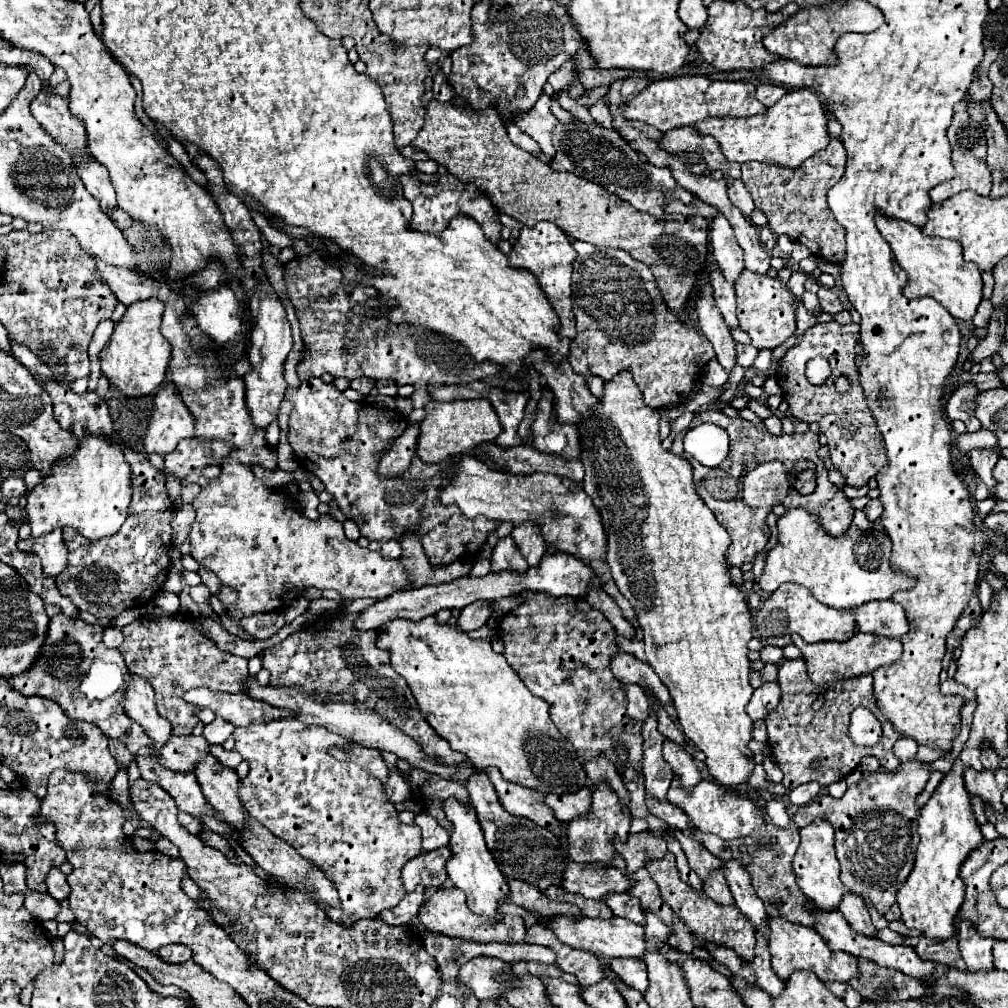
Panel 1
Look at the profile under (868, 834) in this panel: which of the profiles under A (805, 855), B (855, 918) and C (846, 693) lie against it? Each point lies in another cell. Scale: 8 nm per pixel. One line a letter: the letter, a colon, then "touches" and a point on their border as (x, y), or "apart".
A: touches (834, 847)
B: touches (855, 894)
C: touches (891, 771)

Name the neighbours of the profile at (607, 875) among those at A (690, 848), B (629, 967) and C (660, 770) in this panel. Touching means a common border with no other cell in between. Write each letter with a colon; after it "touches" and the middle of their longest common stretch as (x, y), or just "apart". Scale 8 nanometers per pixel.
A: apart
B: apart
C: apart

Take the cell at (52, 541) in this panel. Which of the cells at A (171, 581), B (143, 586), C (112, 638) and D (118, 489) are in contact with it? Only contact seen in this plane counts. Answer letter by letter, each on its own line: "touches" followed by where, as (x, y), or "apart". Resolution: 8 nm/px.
A: apart
B: touches (67, 553)
C: apart
D: touches (47, 532)

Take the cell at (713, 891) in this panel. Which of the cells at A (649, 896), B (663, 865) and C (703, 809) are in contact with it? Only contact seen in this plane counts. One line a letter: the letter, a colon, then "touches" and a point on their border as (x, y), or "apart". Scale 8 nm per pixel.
A: apart
B: touches (716, 900)
C: apart

